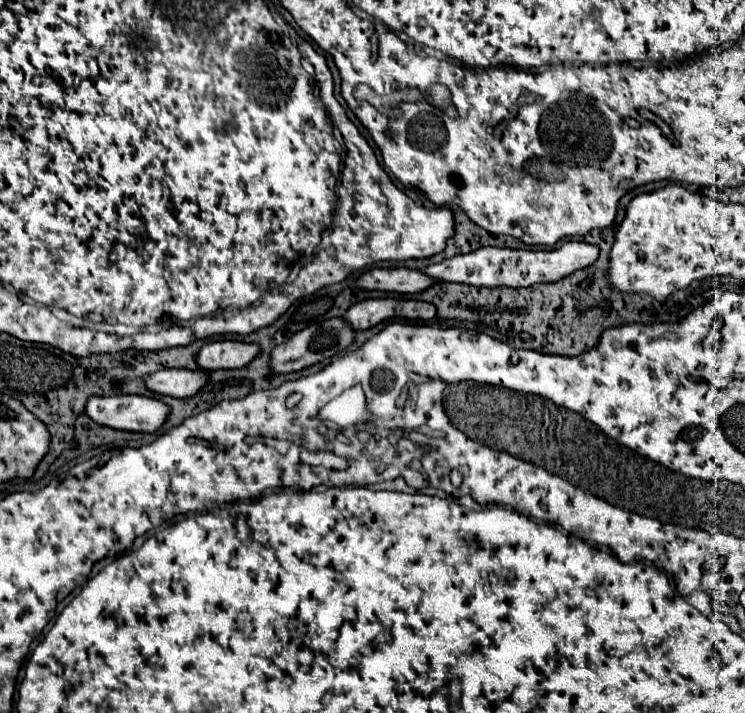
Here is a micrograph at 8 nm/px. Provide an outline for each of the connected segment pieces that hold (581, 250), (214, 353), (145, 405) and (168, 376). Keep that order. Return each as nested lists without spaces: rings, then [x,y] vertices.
[[[568,241],[554,251],[526,251],[526,249],[500,249],[500,247],[480,247],[468,255],[456,255],[444,259],[442,263],[428,265],[422,269],[426,275],[450,283],[468,283],[476,287],[532,287],[536,283],[560,281],[566,275],[596,263],[600,249],[590,243]]]
[[[214,341],[202,347],[198,353],[198,365],[206,371],[216,369],[236,369],[246,367],[252,359],[260,355],[260,347],[256,343],[240,343],[240,341]]]
[[[142,395],[90,397],[86,415],[106,427],[138,433],[154,433],[164,425],[170,411],[168,405]]]
[[[164,369],[148,379],[148,389],[160,393],[160,395],[170,395],[170,397],[188,397],[196,395],[200,387],[208,383],[208,373],[202,369],[190,371],[190,369]]]

